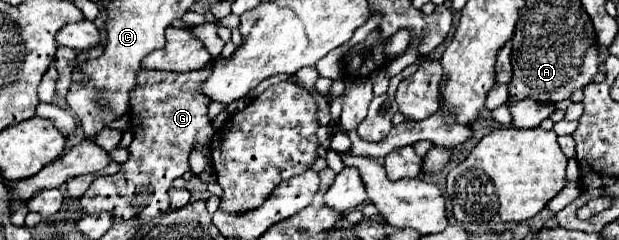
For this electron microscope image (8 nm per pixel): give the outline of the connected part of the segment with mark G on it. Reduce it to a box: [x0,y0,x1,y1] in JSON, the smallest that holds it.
[81,58,215,224]

